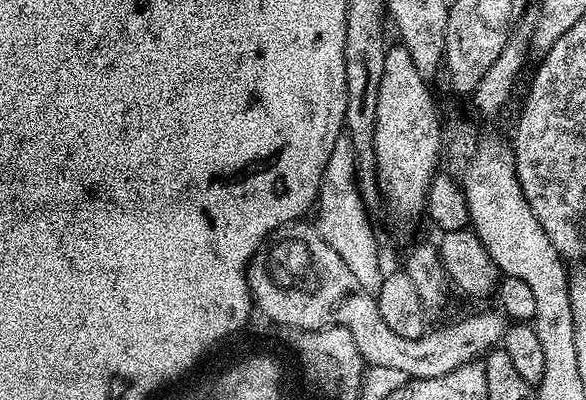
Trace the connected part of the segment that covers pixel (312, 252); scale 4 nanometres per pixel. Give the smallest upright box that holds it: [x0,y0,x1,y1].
[247,220,509,380]

